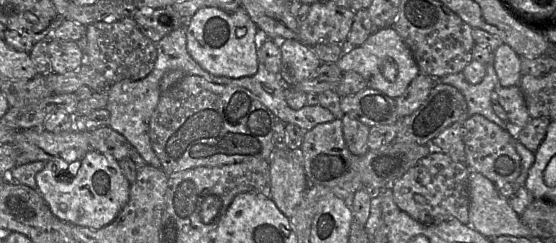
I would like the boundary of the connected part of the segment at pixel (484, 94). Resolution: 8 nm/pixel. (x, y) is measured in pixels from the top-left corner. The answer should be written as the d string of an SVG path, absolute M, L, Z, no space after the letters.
M492 63L486 64L486 74L478 84L467 82L463 72L434 78L433 85L439 83L452 85L462 93L467 103L469 116L477 114L484 116L508 131L514 139L523 128L503 121L493 109L493 103L496 101L495 87L499 81Z

